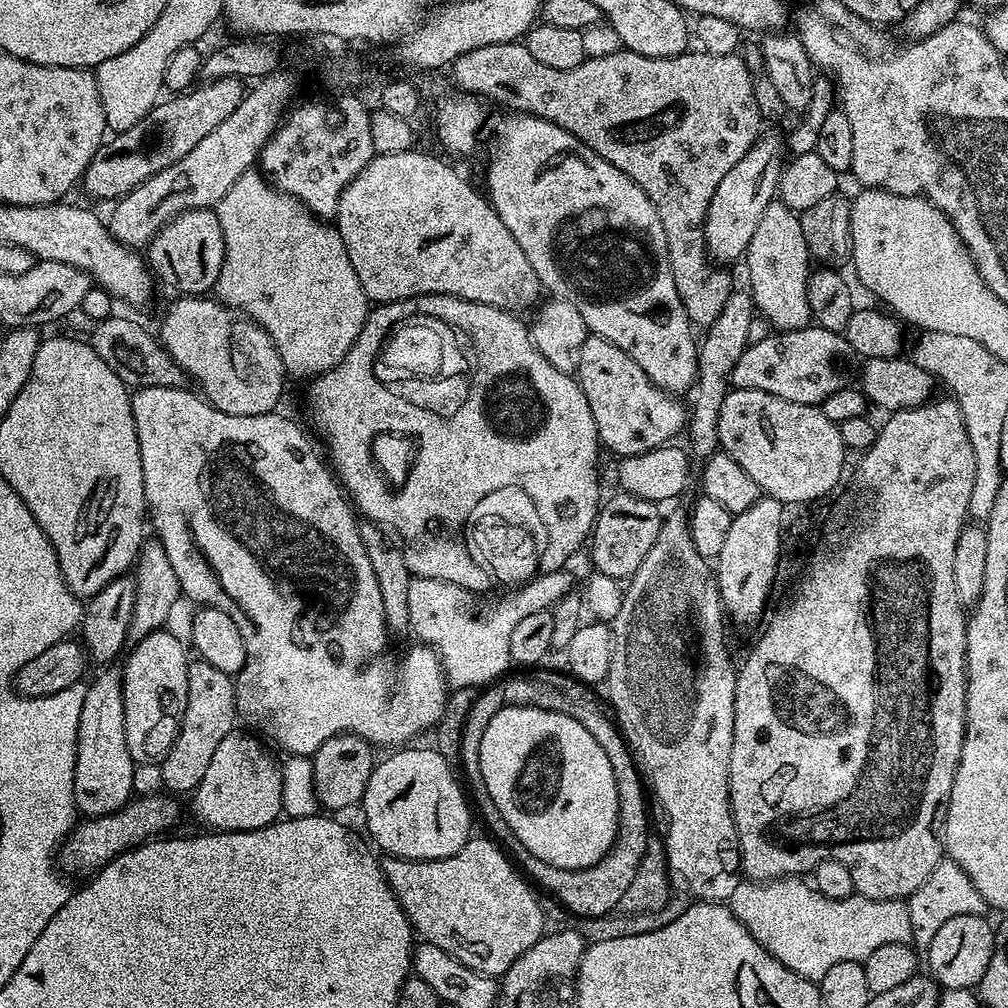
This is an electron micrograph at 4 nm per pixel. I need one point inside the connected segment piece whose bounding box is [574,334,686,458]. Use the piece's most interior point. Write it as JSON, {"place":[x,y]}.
{"place":[633,416]}

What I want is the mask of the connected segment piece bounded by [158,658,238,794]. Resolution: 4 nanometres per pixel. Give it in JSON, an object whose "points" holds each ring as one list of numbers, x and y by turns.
{"points":[[199,658,193,659,188,666,188,705,186,706,186,714,182,718,180,733,170,750,170,754,166,754,166,758,161,760,158,765,160,780,169,788,165,789,172,794,180,794,176,792,192,794,202,782,202,778,205,777,206,770,209,769,210,762,213,759,214,750,221,745,222,738,233,732,237,724,236,686,233,677,214,666,210,666,210,662]]}

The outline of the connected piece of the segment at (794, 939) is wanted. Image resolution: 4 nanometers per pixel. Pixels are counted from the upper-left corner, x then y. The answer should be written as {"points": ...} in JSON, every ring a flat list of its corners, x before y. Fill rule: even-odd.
{"points":[[800,878,783,880,765,880,757,882,745,879,734,890,730,907,733,914,750,930,750,934,762,947,782,966,794,970,807,980,818,982,830,971,830,966,838,966,838,962,863,962,878,950,878,946,886,946,890,942,912,944,910,910,904,900,871,900,859,894,853,894,844,900,831,900,824,897,811,883,803,884]]}

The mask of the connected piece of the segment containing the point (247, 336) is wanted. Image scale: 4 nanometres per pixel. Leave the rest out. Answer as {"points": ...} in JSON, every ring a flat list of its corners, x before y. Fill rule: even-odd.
{"points":[[210,296,177,297,162,318,158,338,176,364,182,366,184,372,200,384,201,393,212,407,231,416,270,413,279,407,277,404,284,392,286,373,281,356,273,346,273,340,264,328,254,323,251,318,240,315,227,304]]}

